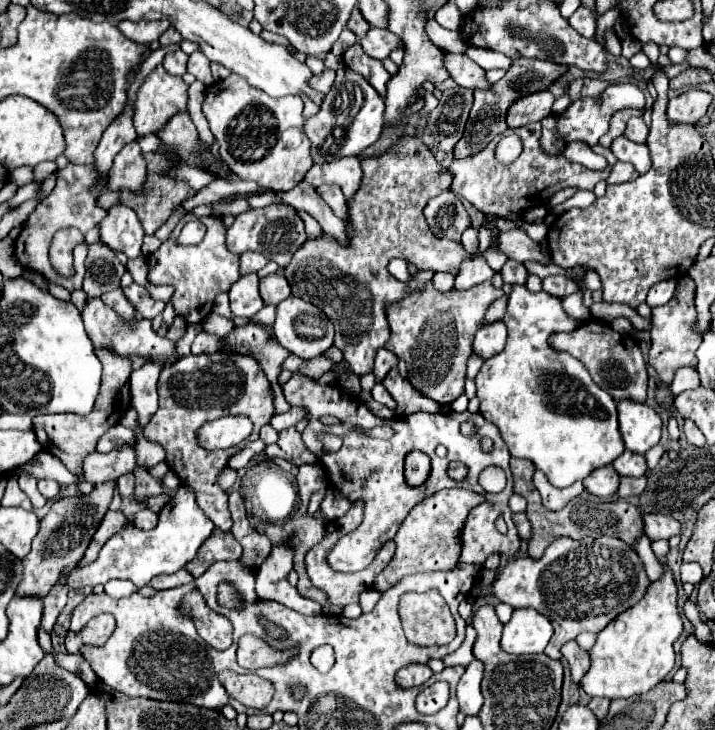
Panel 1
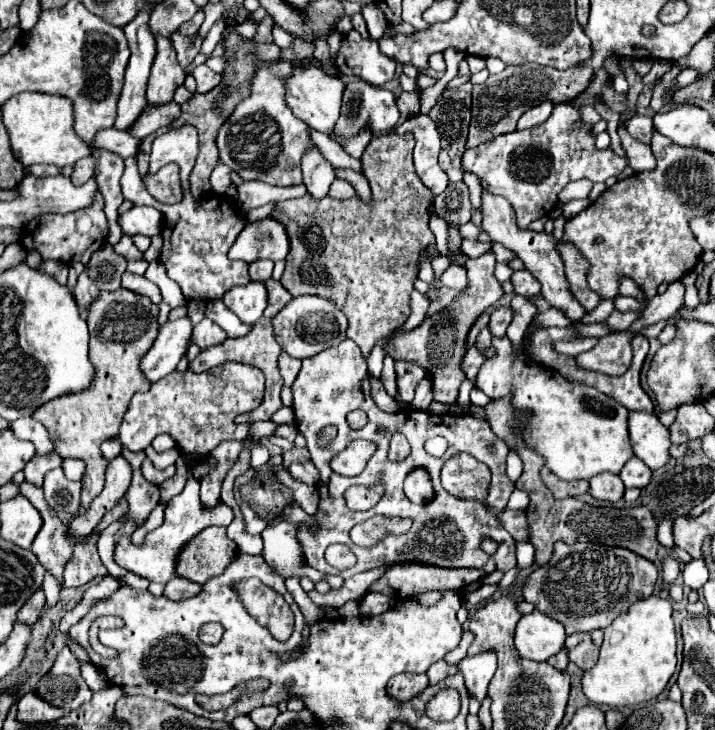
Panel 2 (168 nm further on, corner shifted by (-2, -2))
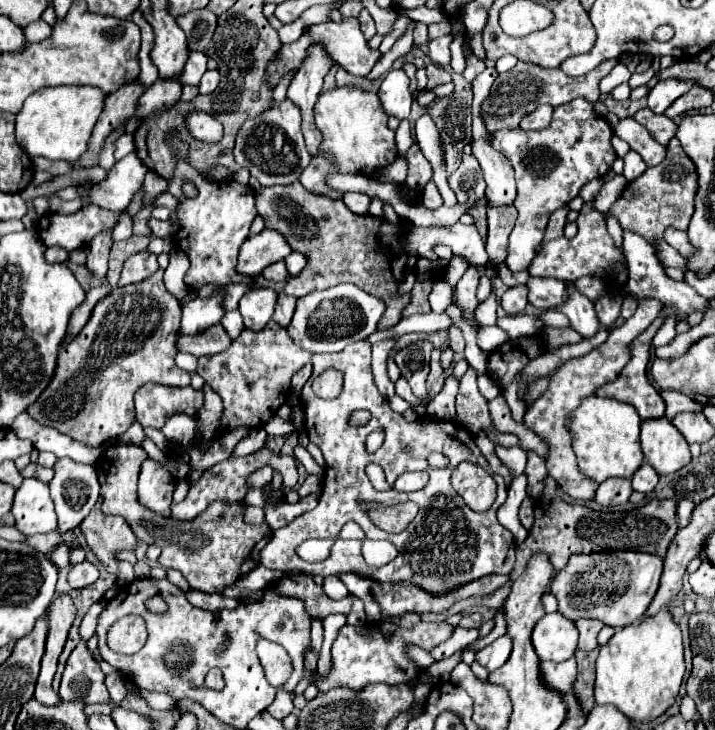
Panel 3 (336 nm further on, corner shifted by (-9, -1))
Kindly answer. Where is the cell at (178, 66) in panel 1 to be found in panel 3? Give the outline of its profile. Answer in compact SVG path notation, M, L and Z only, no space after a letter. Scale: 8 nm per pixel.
M199 9L199 11L191 11L187 15L177 17L177 23L187 35L189 49L203 51L211 43L211 37L217 27L217 17L209 9Z

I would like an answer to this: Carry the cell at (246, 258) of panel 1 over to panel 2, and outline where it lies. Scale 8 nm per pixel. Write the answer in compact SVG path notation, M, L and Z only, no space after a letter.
M256 260L256 262L252 262L250 268L248 268L248 270L250 270L250 278L264 282L264 280L270 278L272 268L274 268L274 262L270 262L270 260Z

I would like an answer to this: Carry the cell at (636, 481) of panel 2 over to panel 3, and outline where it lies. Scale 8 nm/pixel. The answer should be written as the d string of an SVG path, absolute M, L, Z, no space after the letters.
M643 463L643 465L635 471L635 475L633 475L631 481L633 481L633 491L639 491L639 493L649 495L649 493L655 489L655 485L657 485L659 475L655 473L655 469L653 469L649 463Z

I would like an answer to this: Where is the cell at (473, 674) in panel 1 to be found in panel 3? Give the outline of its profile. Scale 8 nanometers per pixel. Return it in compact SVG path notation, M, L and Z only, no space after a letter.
M503 635L503 637L495 639L491 645L487 645L485 649L481 649L477 653L477 659L479 659L481 665L487 667L487 671L495 671L497 667L501 667L509 659L511 647L513 647L511 637L509 635Z

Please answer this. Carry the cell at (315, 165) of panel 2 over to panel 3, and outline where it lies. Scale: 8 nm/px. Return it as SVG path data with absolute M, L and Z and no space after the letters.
M315 43L311 47L303 67L299 69L299 73L291 81L289 91L287 91L287 97L301 109L303 135L305 135L305 141L307 141L307 149L313 157L319 153L319 143L321 143L319 129L313 123L313 105L315 105L315 99L321 93L323 77L327 75L329 67L331 67L329 55L325 53L325 49L319 43Z

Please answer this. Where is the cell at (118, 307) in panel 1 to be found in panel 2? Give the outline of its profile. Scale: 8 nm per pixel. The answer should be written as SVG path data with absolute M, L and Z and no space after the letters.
M118 288L114 292L100 292L98 300L88 310L90 362L96 368L96 380L92 382L92 388L88 392L82 392L82 394L72 394L72 396L62 396L58 400L52 400L52 402L44 404L42 408L38 408L32 414L34 420L38 420L40 424L44 424L44 428L48 428L50 440L54 444L54 452L58 456L78 458L86 464L86 472L84 472L84 480L82 480L82 496L80 496L84 506L88 506L102 492L102 486L104 486L104 468L108 466L108 460L104 460L104 456L100 452L100 444L106 438L116 438L118 436L120 422L124 418L124 412L128 410L128 404L130 404L132 396L136 392L146 392L148 386L150 386L150 382L140 372L138 364L140 364L140 358L152 346L154 338L158 336L156 316L158 316L158 306L154 306L148 298L138 296L138 294L134 294L126 288Z

